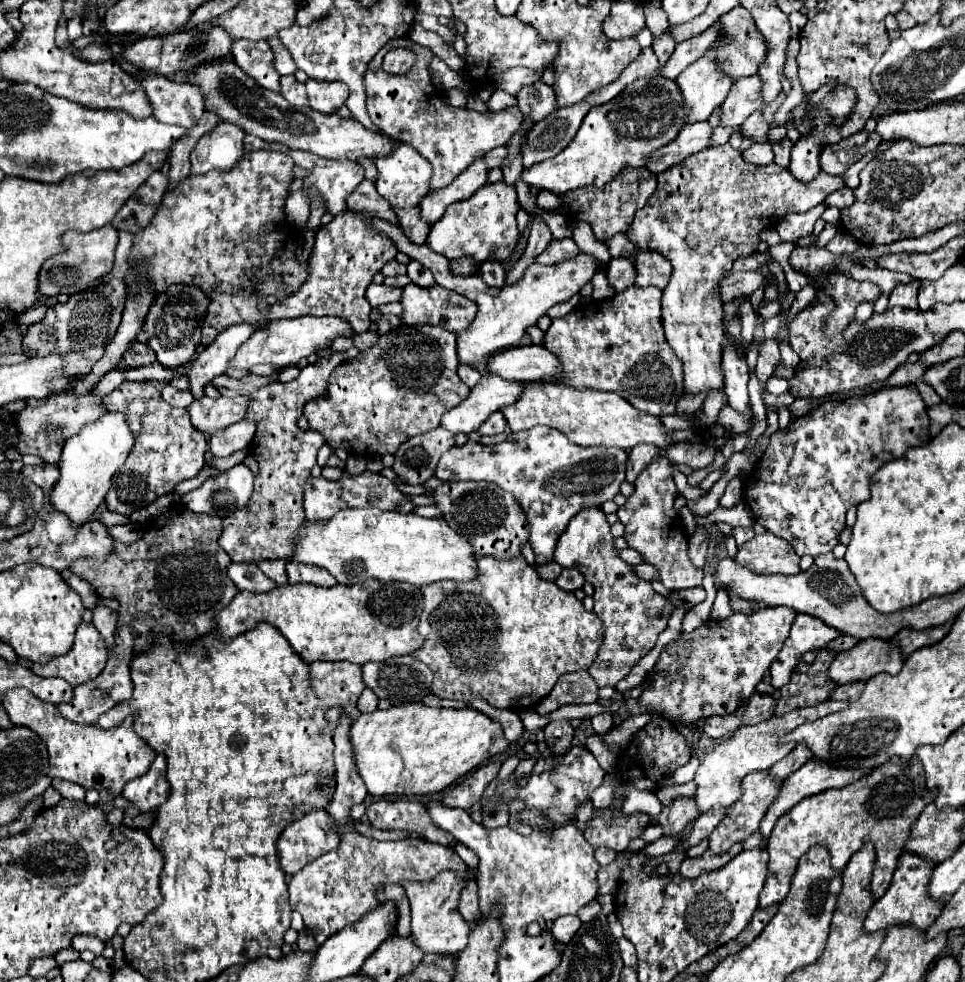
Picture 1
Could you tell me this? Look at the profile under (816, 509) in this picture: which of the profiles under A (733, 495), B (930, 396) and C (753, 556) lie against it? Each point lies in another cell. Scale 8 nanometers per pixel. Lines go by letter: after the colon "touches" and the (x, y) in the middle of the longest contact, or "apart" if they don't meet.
A: touches (743, 492)
B: touches (920, 395)
C: touches (786, 540)

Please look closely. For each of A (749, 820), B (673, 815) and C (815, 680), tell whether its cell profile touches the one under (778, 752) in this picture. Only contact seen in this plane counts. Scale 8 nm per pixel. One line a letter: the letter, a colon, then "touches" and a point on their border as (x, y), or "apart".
A: touches (743, 780)
B: touches (697, 804)
C: touches (802, 707)

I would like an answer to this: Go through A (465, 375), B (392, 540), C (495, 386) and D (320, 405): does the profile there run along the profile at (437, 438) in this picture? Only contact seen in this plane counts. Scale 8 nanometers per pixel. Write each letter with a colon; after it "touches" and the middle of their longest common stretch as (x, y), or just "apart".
A: apart
B: apart
C: touches (448, 430)
D: touches (415, 435)

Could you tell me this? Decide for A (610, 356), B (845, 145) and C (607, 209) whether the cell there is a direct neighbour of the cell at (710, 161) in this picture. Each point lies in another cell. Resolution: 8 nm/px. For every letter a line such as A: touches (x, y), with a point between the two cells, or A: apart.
A: touches (669, 343)
B: touches (830, 173)
C: touches (644, 205)

